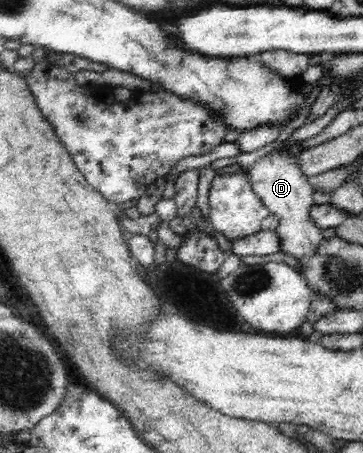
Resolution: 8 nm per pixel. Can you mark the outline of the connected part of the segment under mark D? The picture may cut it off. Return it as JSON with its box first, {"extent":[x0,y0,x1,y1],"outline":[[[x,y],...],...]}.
{"extent":[247,147,324,262],"outline":[[[282,147],[277,152],[271,151],[261,156],[247,173],[252,189],[263,201],[268,212],[279,220],[279,227],[275,230],[279,239],[279,252],[294,256],[302,262],[303,259],[309,259],[318,251],[319,244],[323,242],[324,237],[321,229],[311,221],[310,211],[315,204],[312,199],[314,190],[309,184],[309,177],[295,163],[299,153],[301,150],[297,150],[296,147],[294,149]]]}

